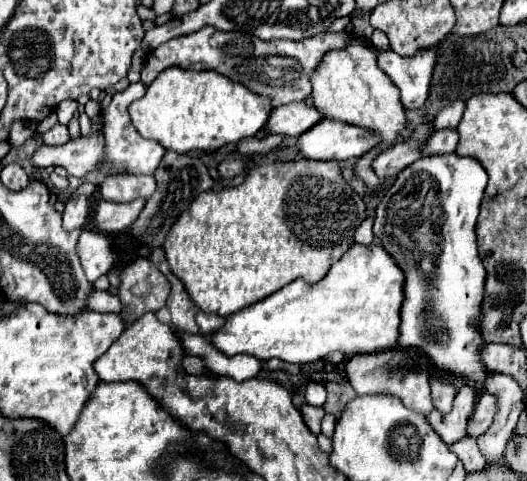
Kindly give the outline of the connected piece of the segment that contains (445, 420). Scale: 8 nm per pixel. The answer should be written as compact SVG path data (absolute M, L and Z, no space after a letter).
M461 386L457 396L455 396L455 404L451 408L449 414L441 414L441 412L431 412L431 416L427 416L429 424L435 428L435 432L443 438L445 444L453 444L461 438L465 438L465 426L473 414L475 408L475 392L467 386Z

